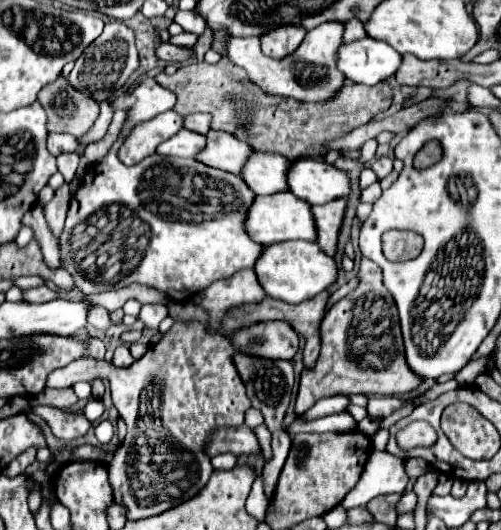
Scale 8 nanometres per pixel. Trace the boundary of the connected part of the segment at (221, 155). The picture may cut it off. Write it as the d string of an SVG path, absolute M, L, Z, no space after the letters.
M209 131L205 137L207 145L201 153L197 153L195 159L209 167L229 173L239 173L247 157L253 153L253 149L247 143L235 139L225 131Z

